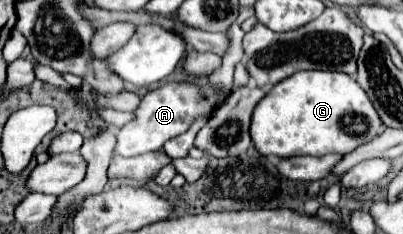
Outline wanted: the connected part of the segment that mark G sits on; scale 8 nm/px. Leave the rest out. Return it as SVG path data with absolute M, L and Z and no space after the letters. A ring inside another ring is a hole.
M306 70L306 72L296 72L294 76L288 76L286 80L278 82L258 104L258 108L254 110L254 120L250 126L250 134L252 134L252 142L256 146L256 150L262 156L298 156L298 154L310 154L310 156L324 156L324 154L348 154L354 148L358 148L360 144L368 142L374 138L374 134L380 132L382 128L382 120L376 112L376 108L372 106L370 98L366 96L366 92L360 88L360 84L342 74L342 72L324 72L324 70ZM356 122L366 122L366 132L358 134L354 130Z

